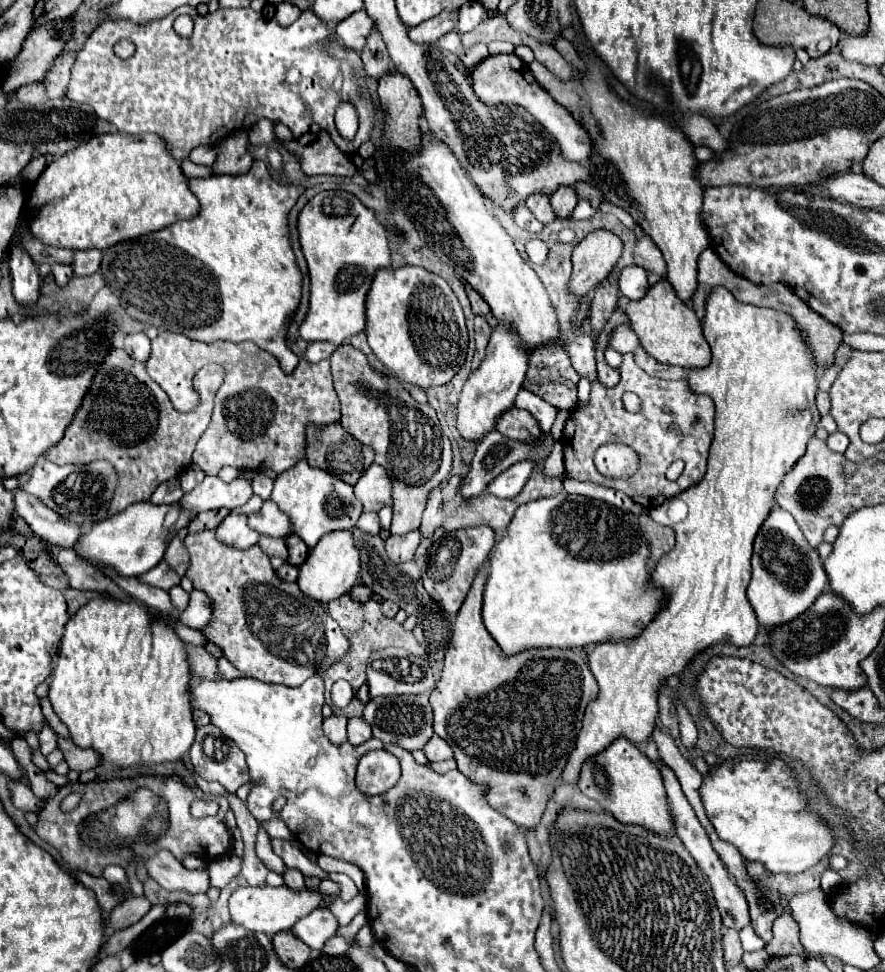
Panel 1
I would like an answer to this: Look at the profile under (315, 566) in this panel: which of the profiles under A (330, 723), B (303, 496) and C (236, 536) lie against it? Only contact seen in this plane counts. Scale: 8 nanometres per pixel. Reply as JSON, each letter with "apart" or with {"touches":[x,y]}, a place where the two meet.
{"A":"apart","B":{"touches":[330,532]},"C":"apart"}

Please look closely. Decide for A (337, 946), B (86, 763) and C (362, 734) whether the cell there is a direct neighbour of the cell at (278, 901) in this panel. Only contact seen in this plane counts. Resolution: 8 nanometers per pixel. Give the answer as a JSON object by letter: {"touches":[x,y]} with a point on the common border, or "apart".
{"A":"apart","B":"apart","C":"apart"}

